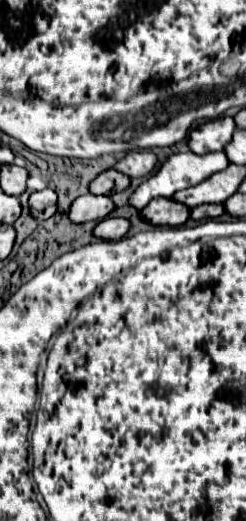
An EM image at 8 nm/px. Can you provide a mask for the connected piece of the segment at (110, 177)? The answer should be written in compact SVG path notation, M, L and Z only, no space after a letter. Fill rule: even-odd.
M106 169L104 173L100 173L92 185L90 185L90 193L94 195L106 195L106 197L112 197L114 193L120 193L124 189L128 189L130 185L130 177L116 171L116 169Z

